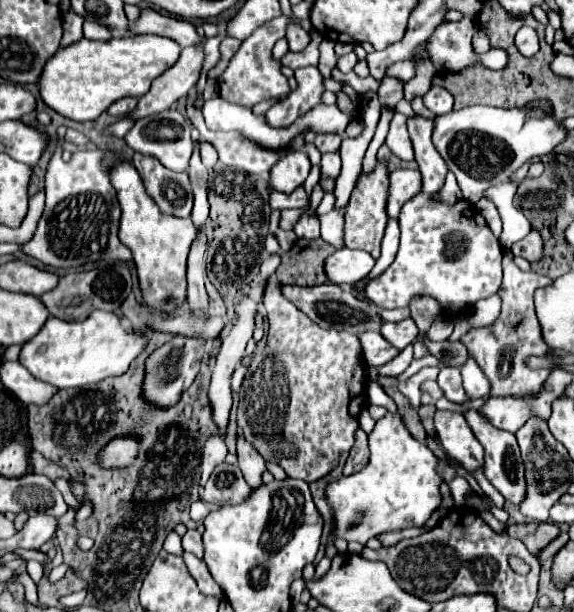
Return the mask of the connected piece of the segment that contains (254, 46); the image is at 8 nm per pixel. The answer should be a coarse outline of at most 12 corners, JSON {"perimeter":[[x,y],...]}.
{"perimeter":[[290,21],[260,25],[218,77],[222,99],[254,107],[290,95],[274,43]]}

